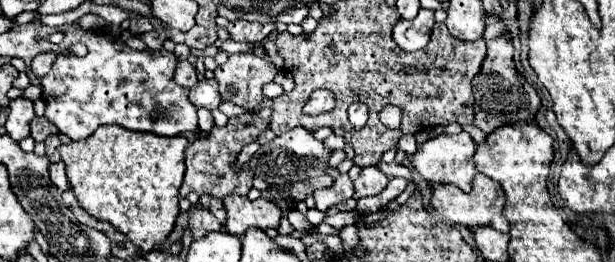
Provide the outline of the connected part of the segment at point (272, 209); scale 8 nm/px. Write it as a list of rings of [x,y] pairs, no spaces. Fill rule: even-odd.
[[[230,195],[224,199],[226,207],[226,231],[230,235],[244,235],[248,227],[280,227],[282,211],[274,201],[268,201],[264,197],[250,201],[248,197]]]

